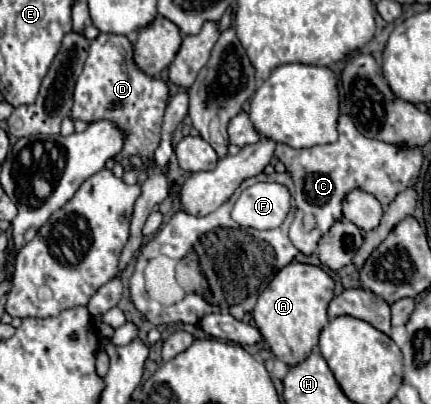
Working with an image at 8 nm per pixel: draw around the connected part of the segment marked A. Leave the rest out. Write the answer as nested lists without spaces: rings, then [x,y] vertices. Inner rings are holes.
[[[291,261],[259,295],[253,319],[271,351],[285,359],[287,365],[303,361],[317,345],[319,333],[327,319],[327,305],[333,299],[333,279],[321,267]]]

